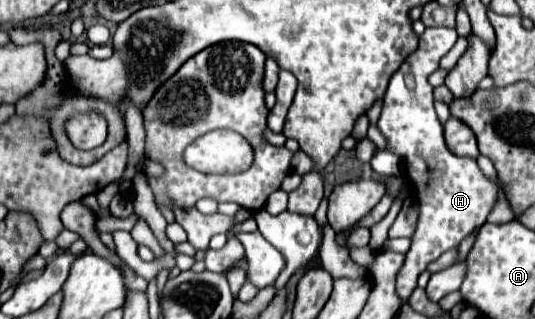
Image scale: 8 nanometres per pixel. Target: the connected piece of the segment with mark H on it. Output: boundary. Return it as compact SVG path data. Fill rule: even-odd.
M449 27L425 29L419 39L417 51L413 51L399 71L391 77L389 89L383 99L383 109L379 117L379 131L389 139L387 149L405 159L407 175L413 181L415 195L421 205L417 231L411 239L411 247L405 255L405 263L396 277L396 289L403 301L409 299L411 291L417 287L417 277L427 269L431 261L441 257L445 251L457 247L475 227L483 225L497 201L497 185L489 181L473 159L461 159L453 155L443 141L443 125L437 119L433 107L433 87L429 85L429 75L439 69L443 55L455 45L457 31ZM405 73L413 73L413 87L405 85Z

